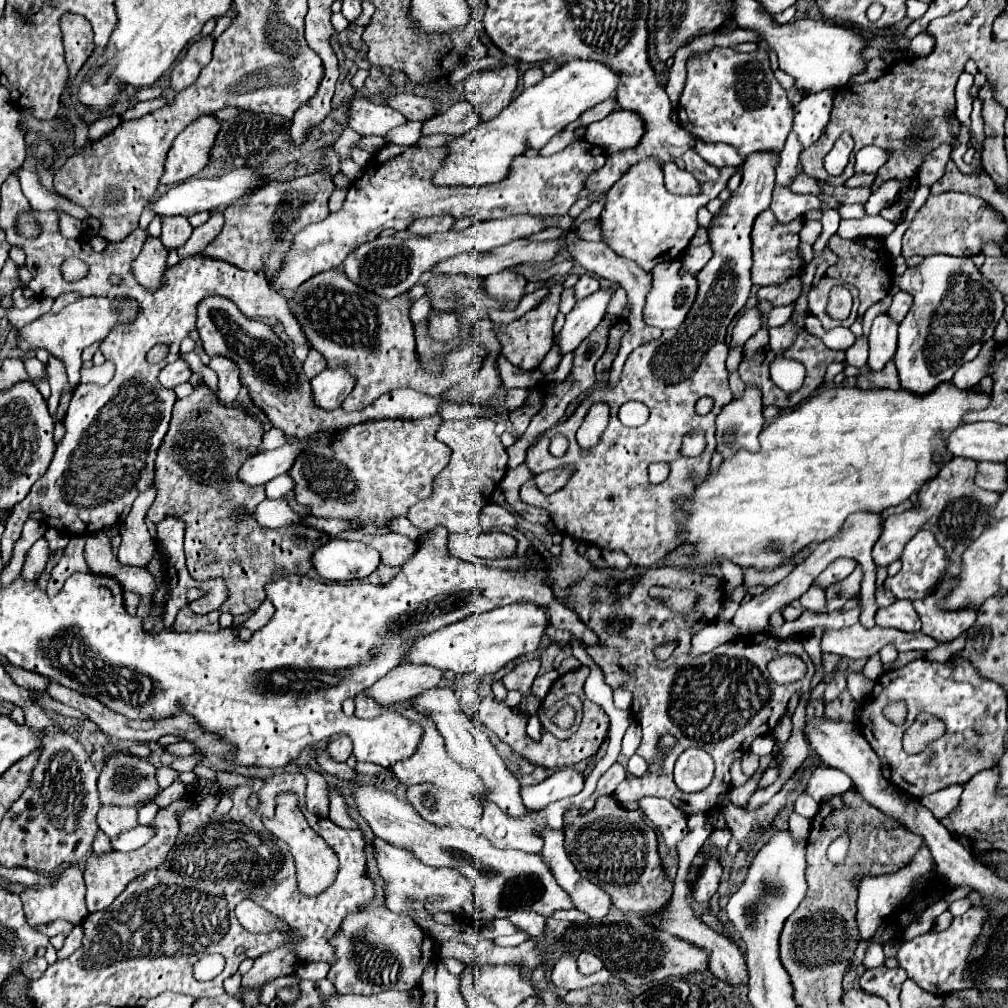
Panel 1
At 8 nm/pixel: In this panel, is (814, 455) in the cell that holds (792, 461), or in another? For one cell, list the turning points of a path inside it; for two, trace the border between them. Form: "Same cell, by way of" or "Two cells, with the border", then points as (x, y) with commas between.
Same cell, by way of (803, 451)

